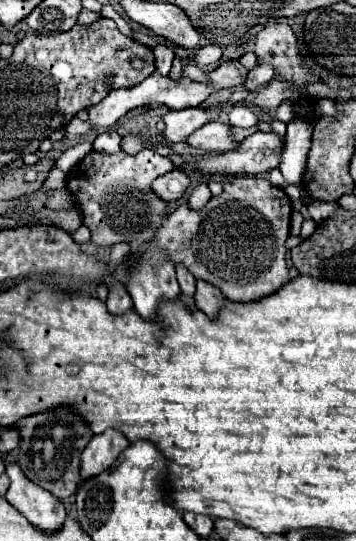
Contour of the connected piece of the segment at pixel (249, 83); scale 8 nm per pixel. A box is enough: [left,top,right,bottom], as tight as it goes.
[244,65,274,91]

